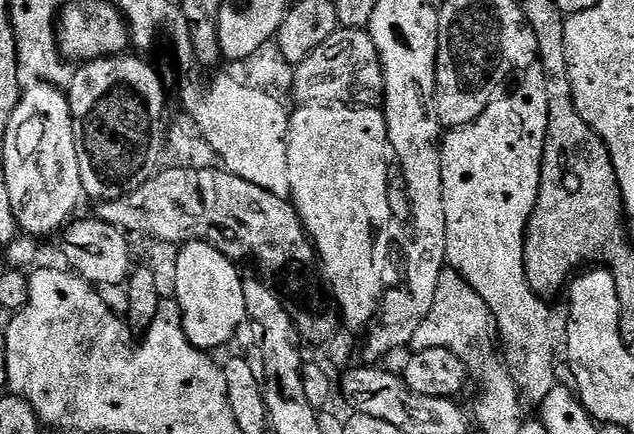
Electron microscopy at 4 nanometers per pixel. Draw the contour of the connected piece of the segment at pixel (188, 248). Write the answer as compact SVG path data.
M187 242L177 251L178 259L174 262L174 292L179 308L182 310L182 327L188 340L198 350L215 352L226 346L234 338L234 333L247 321L244 308L243 275L238 275L235 263L228 256L221 254L207 242Z

